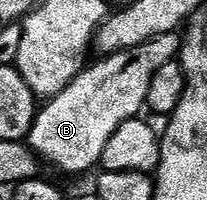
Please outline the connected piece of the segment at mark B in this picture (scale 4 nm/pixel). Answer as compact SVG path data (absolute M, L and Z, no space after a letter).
M164 33L144 45L129 47L114 55L99 58L99 63L91 62L82 68L82 72L72 80L62 92L54 96L39 110L32 129L28 146L39 160L51 163L58 171L66 175L82 175L85 171L97 168L102 161L102 154L108 146L112 133L124 125L124 121L139 118L147 110L146 94L152 77L163 65L175 62L180 55L180 39L175 33Z

